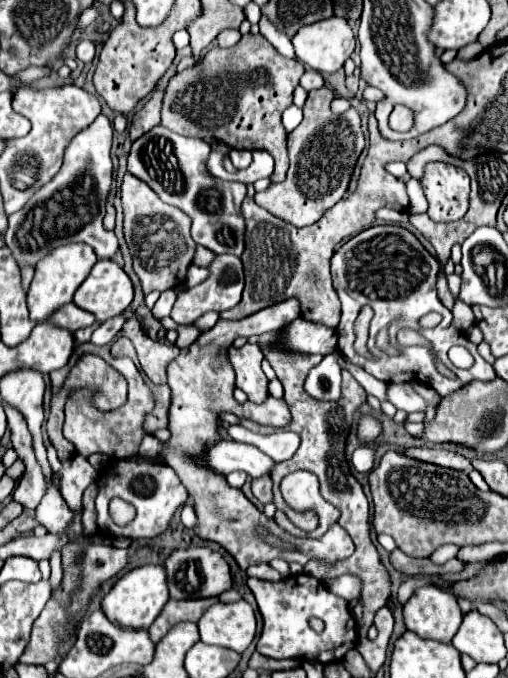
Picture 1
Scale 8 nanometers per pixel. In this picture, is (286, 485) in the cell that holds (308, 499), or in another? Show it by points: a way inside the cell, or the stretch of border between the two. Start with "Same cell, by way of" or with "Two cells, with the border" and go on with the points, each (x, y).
Same cell, by way of (297, 489)

